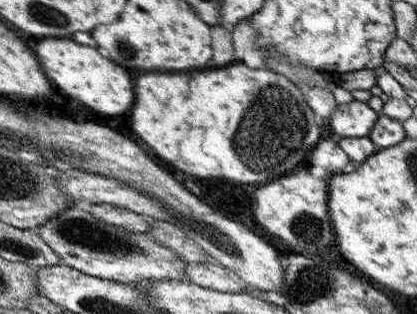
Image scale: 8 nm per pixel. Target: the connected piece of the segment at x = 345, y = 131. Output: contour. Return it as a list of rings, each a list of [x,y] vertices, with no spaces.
[[[352,100],[336,104],[326,123],[340,138],[361,138],[368,135],[378,116],[367,103]]]

